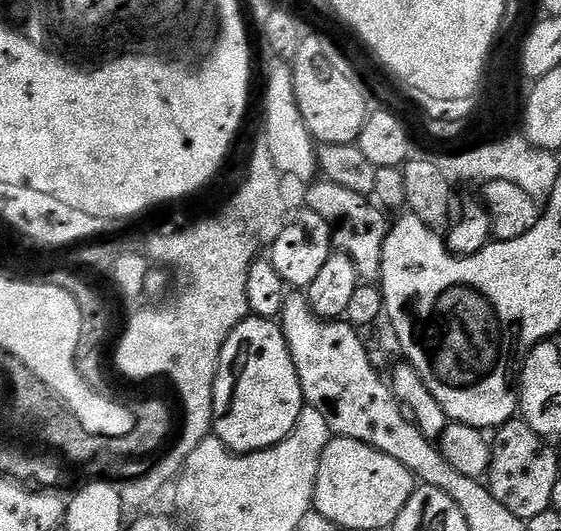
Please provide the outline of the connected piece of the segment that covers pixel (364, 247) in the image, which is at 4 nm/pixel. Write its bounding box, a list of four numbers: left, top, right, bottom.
[303,179,390,281]

